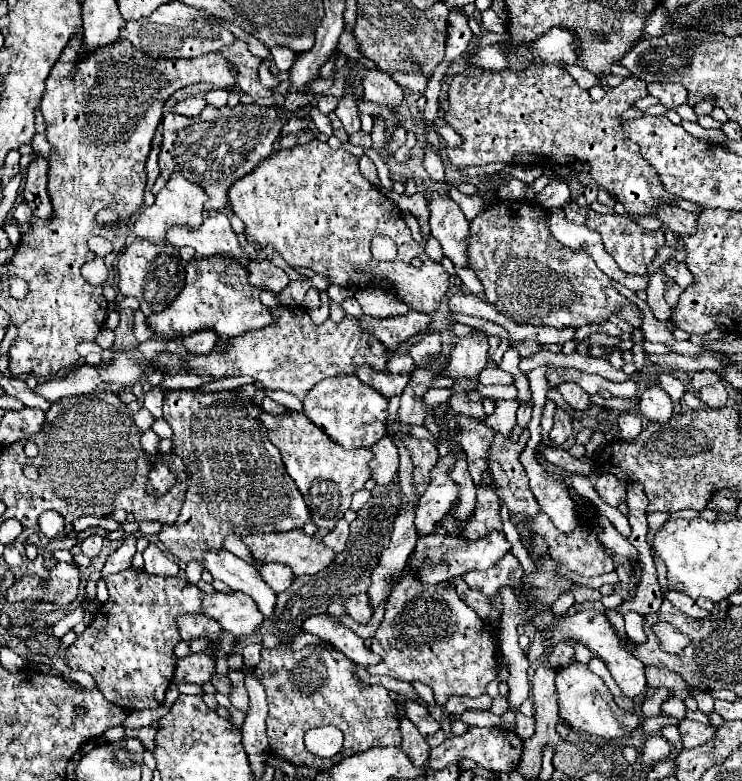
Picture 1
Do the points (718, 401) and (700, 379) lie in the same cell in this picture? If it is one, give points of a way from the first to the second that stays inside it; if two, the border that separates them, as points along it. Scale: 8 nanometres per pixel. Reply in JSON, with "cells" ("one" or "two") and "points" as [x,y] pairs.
{"cells":"two","points":[[696,392],[698,390],[701,390],[703,387],[706,387],[707,385],[718,383],[719,381],[722,381],[724,379]]}

